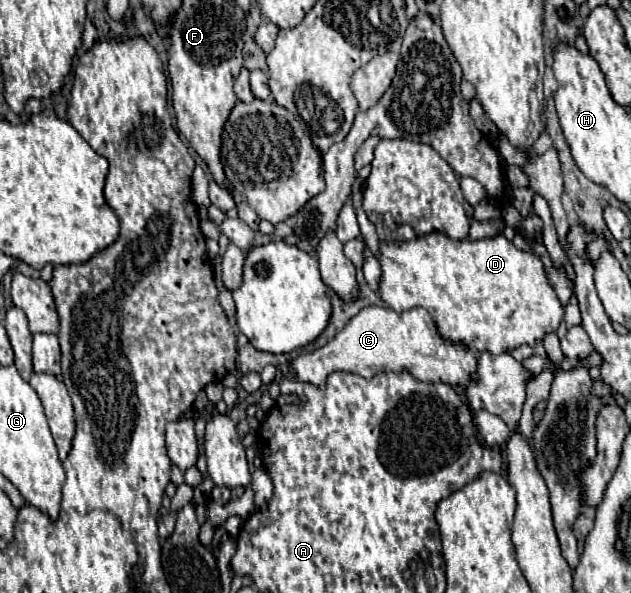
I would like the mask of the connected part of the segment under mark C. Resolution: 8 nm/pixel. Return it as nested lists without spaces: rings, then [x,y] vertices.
[[[367,306],[363,308],[355,318],[351,318],[343,330],[335,334],[333,340],[329,340],[325,346],[313,350],[313,352],[301,352],[293,362],[291,370],[297,380],[311,382],[317,386],[323,386],[327,374],[335,370],[343,372],[353,372],[363,378],[371,378],[379,372],[401,372],[401,370],[411,370],[411,374],[423,382],[447,382],[453,386],[465,386],[469,378],[475,376],[475,352],[471,352],[467,346],[451,346],[447,344],[435,330],[427,310],[423,308],[413,308],[407,312],[395,312],[391,308],[381,308],[381,306]]]

